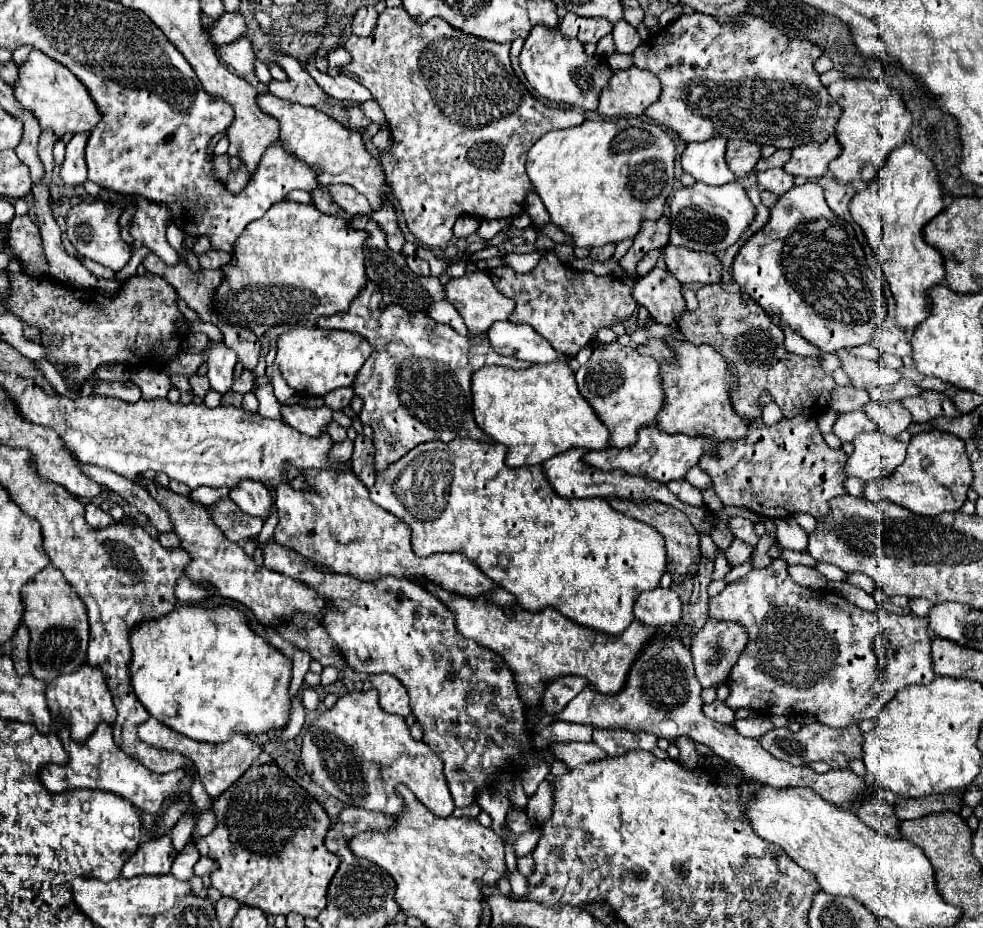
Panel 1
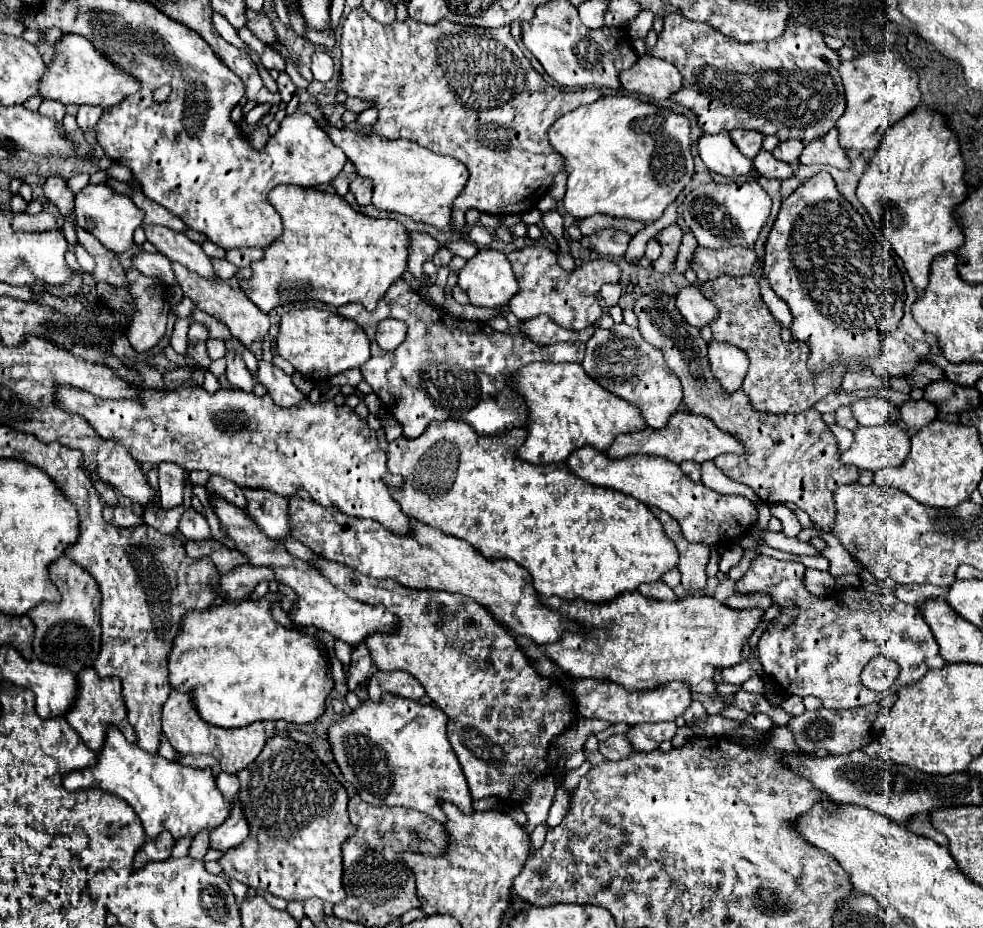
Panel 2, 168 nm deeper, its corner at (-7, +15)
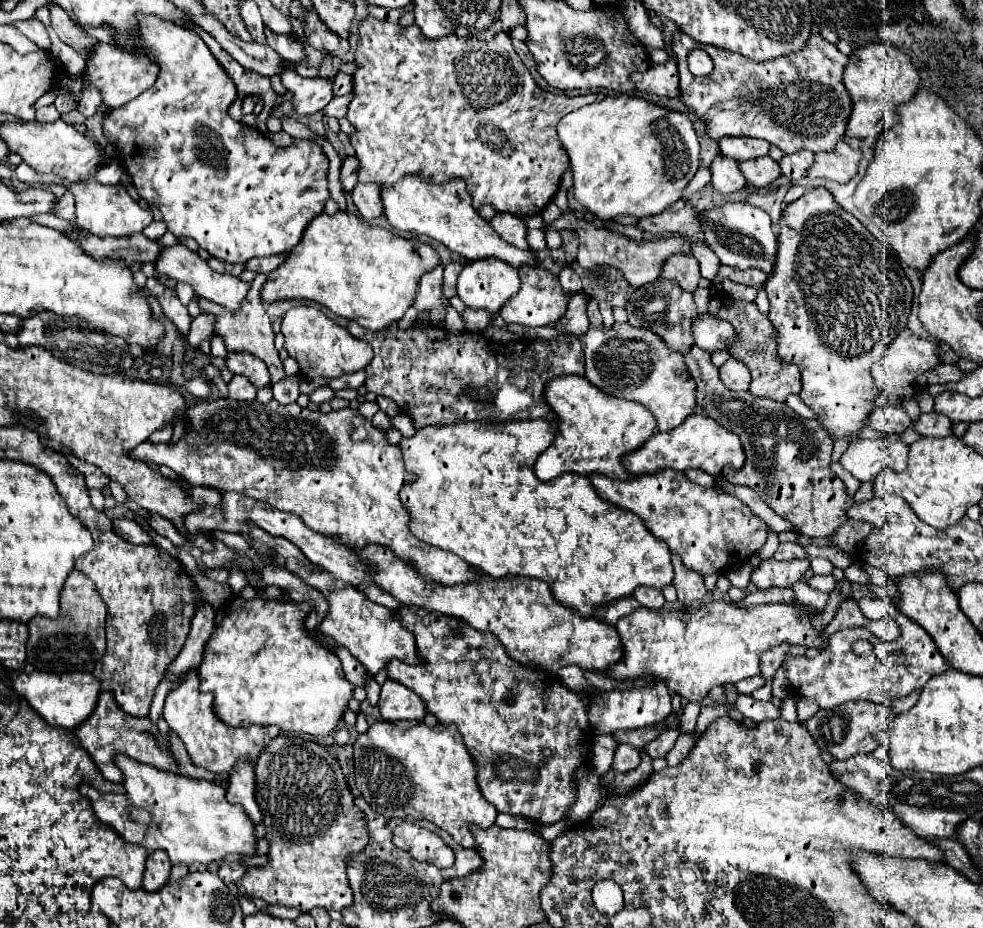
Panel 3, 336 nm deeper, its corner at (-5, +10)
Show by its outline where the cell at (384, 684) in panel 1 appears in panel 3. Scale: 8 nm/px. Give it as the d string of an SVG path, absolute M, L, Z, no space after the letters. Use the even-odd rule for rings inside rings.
M390 679L382 685L378 709L380 709L382 719L386 721L398 721L398 719L422 721L426 715L426 707L422 699L412 689Z

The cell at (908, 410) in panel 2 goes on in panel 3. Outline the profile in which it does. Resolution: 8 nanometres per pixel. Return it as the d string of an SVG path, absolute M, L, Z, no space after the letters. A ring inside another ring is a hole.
M932 411L932 413L922 413L914 423L912 429L920 433L922 437L948 437L952 435L952 421L948 417Z

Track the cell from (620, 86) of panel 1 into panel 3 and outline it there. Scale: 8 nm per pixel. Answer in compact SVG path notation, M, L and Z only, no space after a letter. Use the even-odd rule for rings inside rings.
M665 47L669 56L664 65L654 65L646 69L644 73L632 73L630 81L640 93L654 93L658 97L678 97L680 95L680 85L678 85L678 71L674 63L671 48Z

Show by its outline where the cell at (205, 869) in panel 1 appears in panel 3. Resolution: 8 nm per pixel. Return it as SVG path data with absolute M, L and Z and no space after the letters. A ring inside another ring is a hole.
M242 761L240 767L236 767L238 771L234 775L230 775L230 783L228 783L228 801L230 803L240 803L246 809L246 815L250 817L250 821L254 825L258 825L262 821L262 813L252 797L254 791L254 781L252 781L252 763Z

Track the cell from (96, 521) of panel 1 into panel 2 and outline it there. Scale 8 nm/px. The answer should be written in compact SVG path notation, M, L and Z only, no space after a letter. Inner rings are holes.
M106 506L104 518L106 518L108 524L114 524L118 528L134 528L134 526L142 524L140 516L136 516L132 510L120 508L120 506Z

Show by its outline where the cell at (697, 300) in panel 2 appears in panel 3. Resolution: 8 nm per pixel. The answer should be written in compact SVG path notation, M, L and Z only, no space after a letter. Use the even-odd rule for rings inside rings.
M698 313L692 319L692 335L696 345L710 353L716 349L726 349L726 343L734 337L732 325L712 313Z

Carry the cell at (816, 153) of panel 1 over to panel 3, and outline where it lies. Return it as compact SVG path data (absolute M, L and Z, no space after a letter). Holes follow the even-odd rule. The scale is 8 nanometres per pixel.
M838 141L832 153L814 155L814 165L808 169L808 177L828 177L838 183L848 183L858 171L860 157L860 149L852 149L848 143Z

